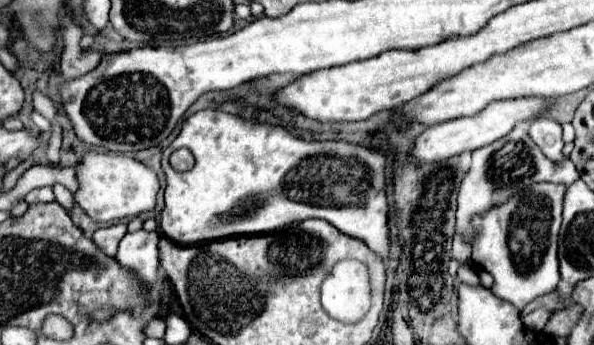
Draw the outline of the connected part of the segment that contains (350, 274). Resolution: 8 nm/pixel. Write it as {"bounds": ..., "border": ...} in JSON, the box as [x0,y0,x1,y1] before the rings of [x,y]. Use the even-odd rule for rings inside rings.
{"bounds":[322,260,372,323],"border":[[[341,260],[324,279],[322,307],[332,319],[342,323],[358,323],[372,305],[370,301],[370,275],[368,269],[355,268],[351,260]]]}

